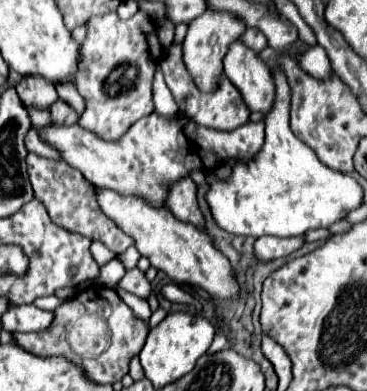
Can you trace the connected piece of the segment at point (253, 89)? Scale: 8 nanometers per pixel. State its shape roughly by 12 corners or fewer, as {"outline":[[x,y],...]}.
{"outline":[[241,39],[229,45],[227,79],[247,107],[273,103],[269,65]]}

